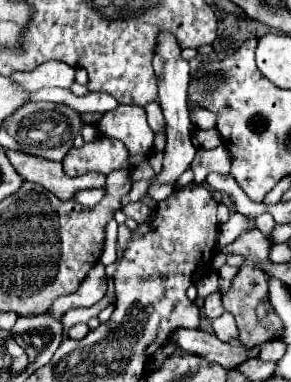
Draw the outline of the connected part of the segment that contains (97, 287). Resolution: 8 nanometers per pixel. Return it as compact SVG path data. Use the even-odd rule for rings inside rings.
M98 262L98 266L92 266L86 278L82 280L82 286L78 286L76 294L60 296L50 306L48 314L54 314L56 318L62 318L70 308L88 308L96 304L106 292L106 266Z

